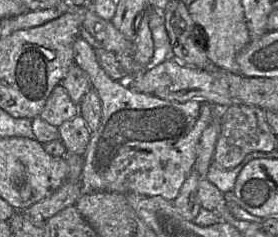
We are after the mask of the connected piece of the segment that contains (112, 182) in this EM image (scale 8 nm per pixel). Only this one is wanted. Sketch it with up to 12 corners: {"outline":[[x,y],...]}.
{"outline":[[78,36],[101,101],[82,195],[174,201],[218,114],[111,79]]}

